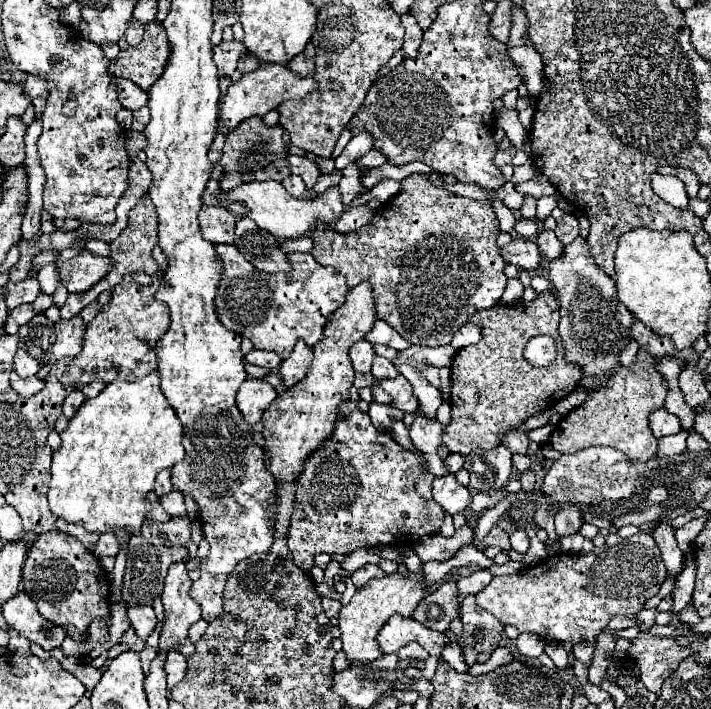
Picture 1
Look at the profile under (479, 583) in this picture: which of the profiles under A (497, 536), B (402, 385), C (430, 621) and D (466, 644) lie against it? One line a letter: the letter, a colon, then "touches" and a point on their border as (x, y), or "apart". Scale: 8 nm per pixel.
A: apart
B: apart
C: touches (456, 593)
D: touches (467, 597)

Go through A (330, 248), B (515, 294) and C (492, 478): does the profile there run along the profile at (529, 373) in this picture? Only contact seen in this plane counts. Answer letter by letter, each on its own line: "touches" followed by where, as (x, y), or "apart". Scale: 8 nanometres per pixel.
A: touches (483, 309)
B: touches (510, 304)
C: touches (482, 449)

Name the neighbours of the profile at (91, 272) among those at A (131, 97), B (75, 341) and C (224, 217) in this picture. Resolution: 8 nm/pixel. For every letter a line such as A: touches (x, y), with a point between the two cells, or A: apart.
A: apart
B: apart
C: apart

